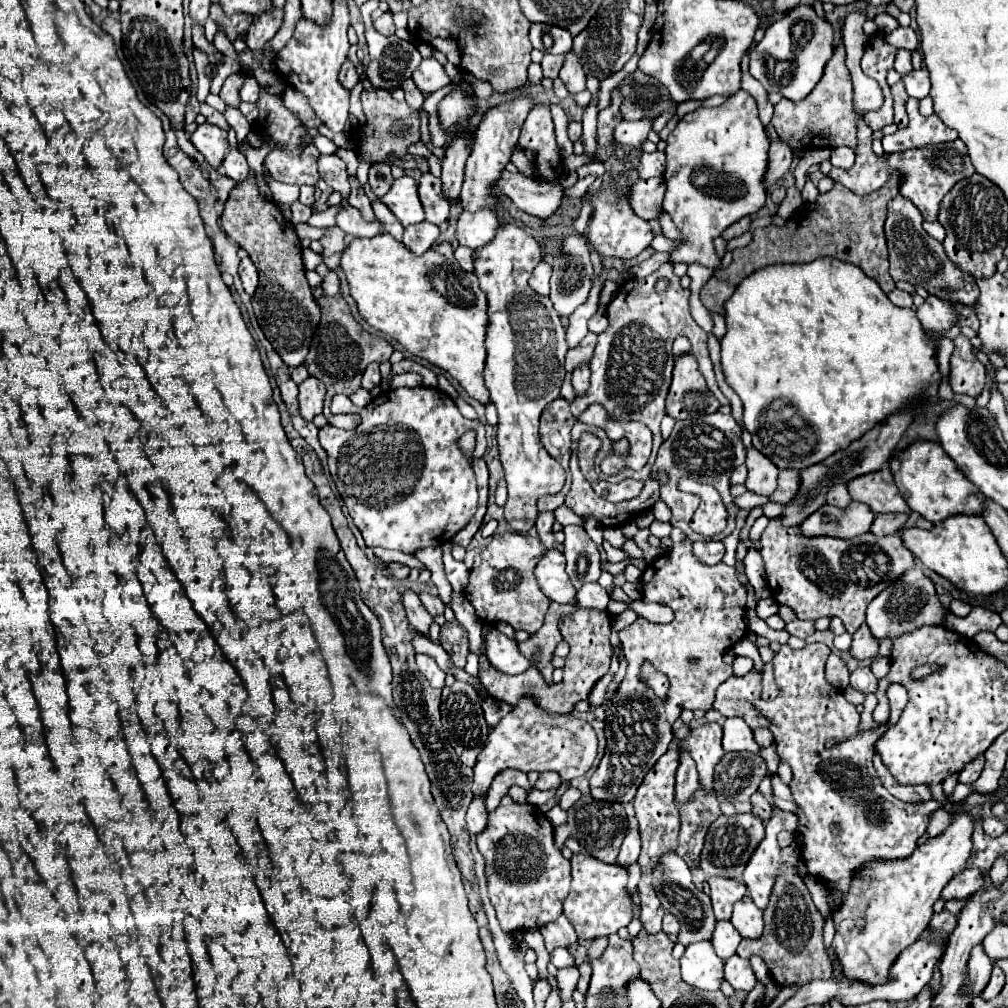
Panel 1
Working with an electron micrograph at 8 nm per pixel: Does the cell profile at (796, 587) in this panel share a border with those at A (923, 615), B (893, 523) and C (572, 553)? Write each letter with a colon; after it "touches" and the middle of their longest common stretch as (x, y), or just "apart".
A: touches (883, 589)
B: touches (882, 535)
C: apart

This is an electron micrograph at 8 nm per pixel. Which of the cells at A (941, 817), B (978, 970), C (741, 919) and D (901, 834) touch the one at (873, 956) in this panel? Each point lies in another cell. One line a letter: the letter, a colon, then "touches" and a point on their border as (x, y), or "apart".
A: touches (945, 828)
B: apart
C: apart
D: touches (872, 862)

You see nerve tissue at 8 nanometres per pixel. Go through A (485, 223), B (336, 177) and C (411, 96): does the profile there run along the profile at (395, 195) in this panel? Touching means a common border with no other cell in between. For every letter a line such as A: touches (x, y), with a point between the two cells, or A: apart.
A: apart
B: apart
C: apart

